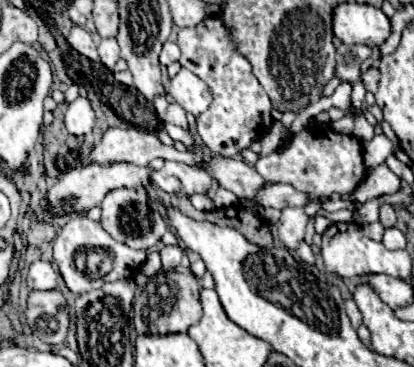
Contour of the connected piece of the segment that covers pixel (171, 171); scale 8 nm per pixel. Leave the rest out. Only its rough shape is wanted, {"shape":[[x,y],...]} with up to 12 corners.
{"shape":[[166,161],[152,183],[172,195],[210,189],[204,169]]}

